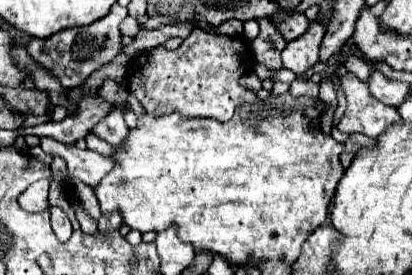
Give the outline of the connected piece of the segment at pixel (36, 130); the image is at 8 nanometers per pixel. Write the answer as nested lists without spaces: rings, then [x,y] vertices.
[[[82,99],[76,113],[66,117],[64,121],[48,121],[30,129],[22,129],[20,135],[36,135],[36,137],[54,137],[62,143],[74,143],[84,139],[90,129],[108,113],[110,103],[102,99]]]

